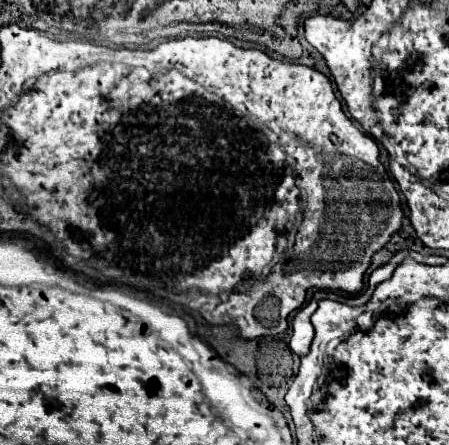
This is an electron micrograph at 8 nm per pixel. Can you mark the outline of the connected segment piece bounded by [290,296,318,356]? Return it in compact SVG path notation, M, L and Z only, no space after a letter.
M314 296L304 308L298 310L298 314L294 318L294 334L292 334L292 340L290 340L290 348L300 356L308 352L314 337L314 328L312 322L310 322L310 316L316 310L316 302L318 302L318 298Z

